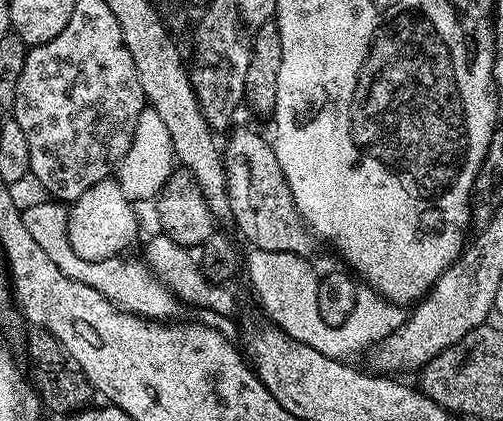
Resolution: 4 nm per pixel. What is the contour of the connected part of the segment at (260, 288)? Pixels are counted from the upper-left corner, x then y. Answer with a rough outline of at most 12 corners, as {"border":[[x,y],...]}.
{"border":[[250,248],[243,265],[268,320],[325,357],[349,359],[407,313],[368,287],[347,323],[319,319],[318,270]]}

